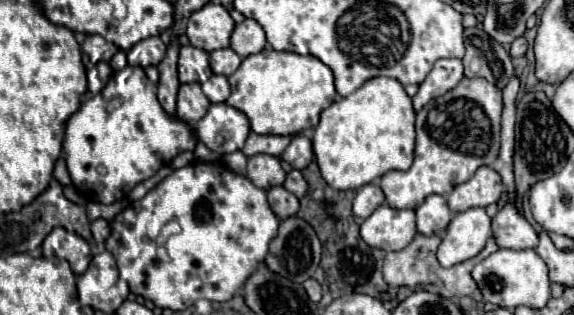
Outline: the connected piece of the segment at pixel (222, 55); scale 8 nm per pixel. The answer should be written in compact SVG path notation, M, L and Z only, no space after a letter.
M232 48L210 52L210 68L214 74L230 76L240 66L240 62L242 62L242 58Z

